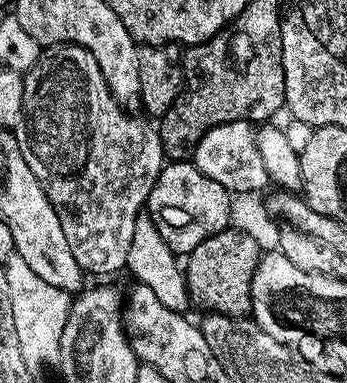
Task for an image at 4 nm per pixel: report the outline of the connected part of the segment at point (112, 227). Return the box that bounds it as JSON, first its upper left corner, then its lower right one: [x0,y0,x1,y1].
[18,43,164,274]

